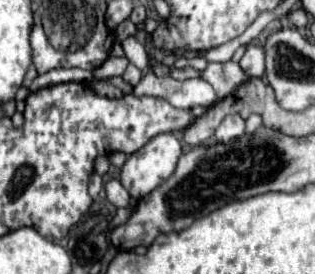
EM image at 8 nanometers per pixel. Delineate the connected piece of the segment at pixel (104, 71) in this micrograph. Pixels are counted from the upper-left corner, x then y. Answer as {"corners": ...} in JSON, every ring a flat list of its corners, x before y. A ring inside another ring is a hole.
{"corners":[[109,56,107,62,103,62,103,66,99,66,93,74,95,74,97,80,107,80,107,78,111,78,111,76,121,76,121,74,125,72,127,64,129,64,129,60,127,60,125,56,121,56,121,58]]}

